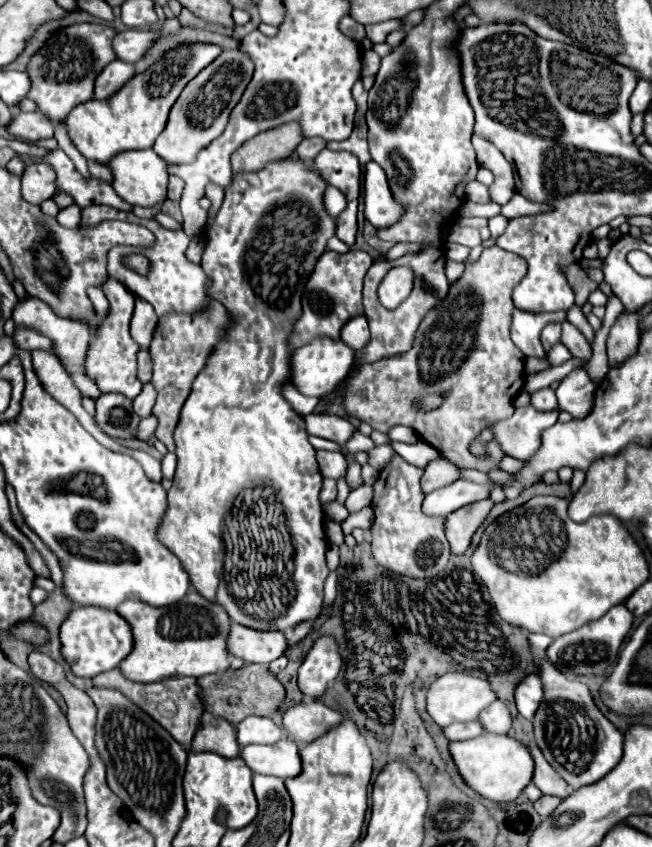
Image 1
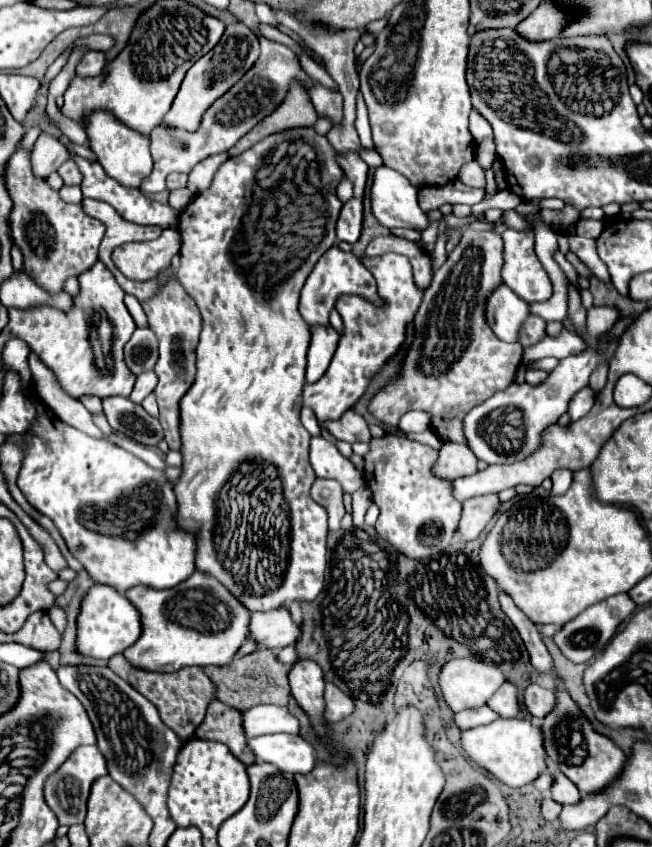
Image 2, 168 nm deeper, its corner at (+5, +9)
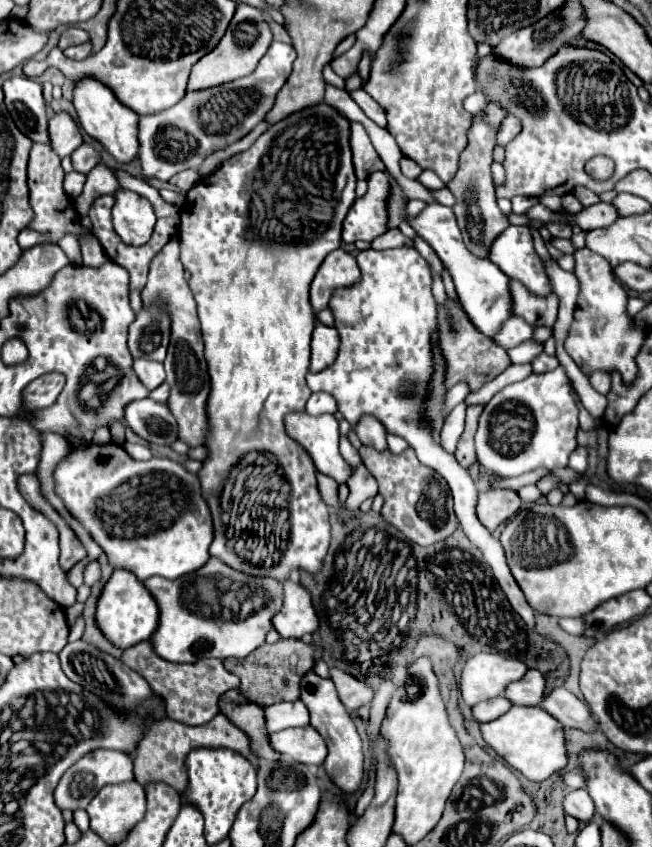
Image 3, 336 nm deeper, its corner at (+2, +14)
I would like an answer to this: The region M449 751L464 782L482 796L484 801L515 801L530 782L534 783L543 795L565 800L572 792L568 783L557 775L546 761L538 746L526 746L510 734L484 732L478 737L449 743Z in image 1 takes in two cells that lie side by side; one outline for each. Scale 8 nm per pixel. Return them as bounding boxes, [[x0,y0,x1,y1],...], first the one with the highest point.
[[449,732,535,801],[529,745,572,800]]

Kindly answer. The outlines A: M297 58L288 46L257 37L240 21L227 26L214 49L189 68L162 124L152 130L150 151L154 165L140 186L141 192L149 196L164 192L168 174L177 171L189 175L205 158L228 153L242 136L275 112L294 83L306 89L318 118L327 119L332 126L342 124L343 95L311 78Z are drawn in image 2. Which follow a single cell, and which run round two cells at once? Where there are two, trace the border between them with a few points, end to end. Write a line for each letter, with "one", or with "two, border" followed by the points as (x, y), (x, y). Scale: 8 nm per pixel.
A: two, border (258, 37), (258, 56), (248, 70), (204, 112), (196, 130), (187, 131), (162, 124)

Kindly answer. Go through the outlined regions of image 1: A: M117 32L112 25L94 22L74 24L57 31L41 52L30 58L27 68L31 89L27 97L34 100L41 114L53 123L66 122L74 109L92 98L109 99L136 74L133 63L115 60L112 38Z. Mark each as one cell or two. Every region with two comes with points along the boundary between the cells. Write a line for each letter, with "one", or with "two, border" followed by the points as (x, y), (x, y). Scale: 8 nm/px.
A: two, border (114, 60), (111, 60), (95, 77), (92, 89), (93, 97)

